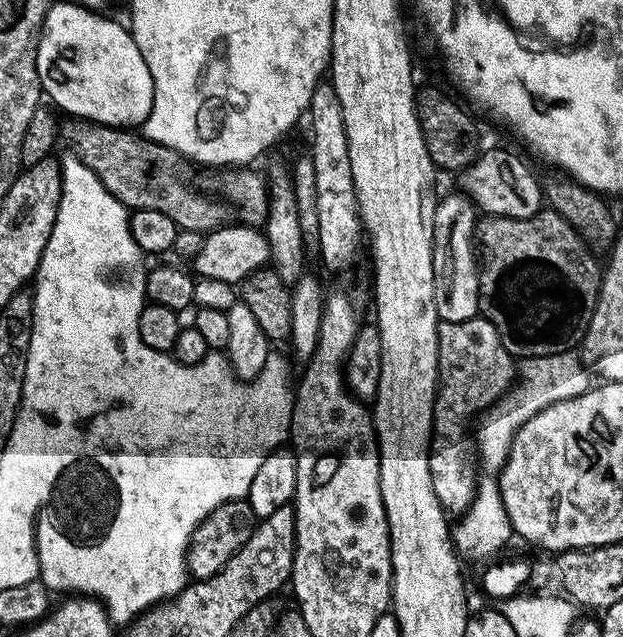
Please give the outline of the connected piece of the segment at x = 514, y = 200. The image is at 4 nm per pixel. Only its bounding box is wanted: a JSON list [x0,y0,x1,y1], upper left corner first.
[460,150,543,218]

